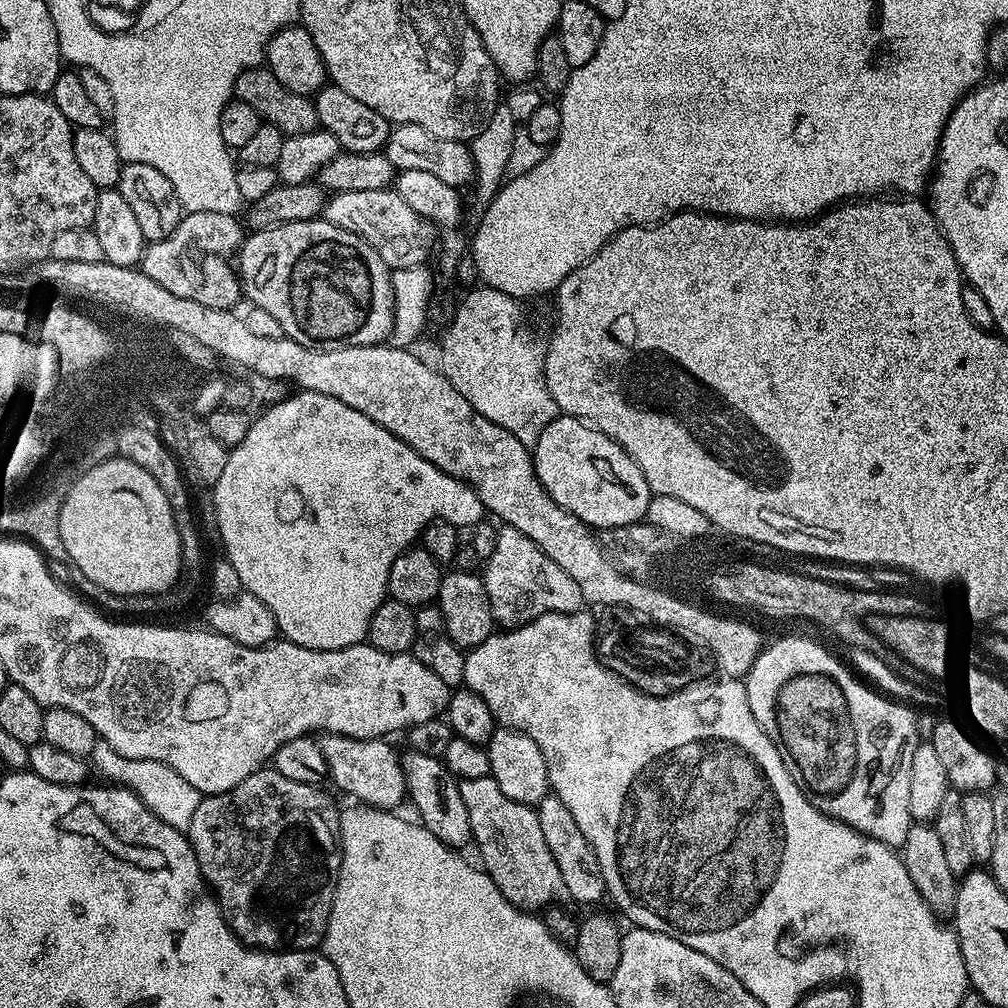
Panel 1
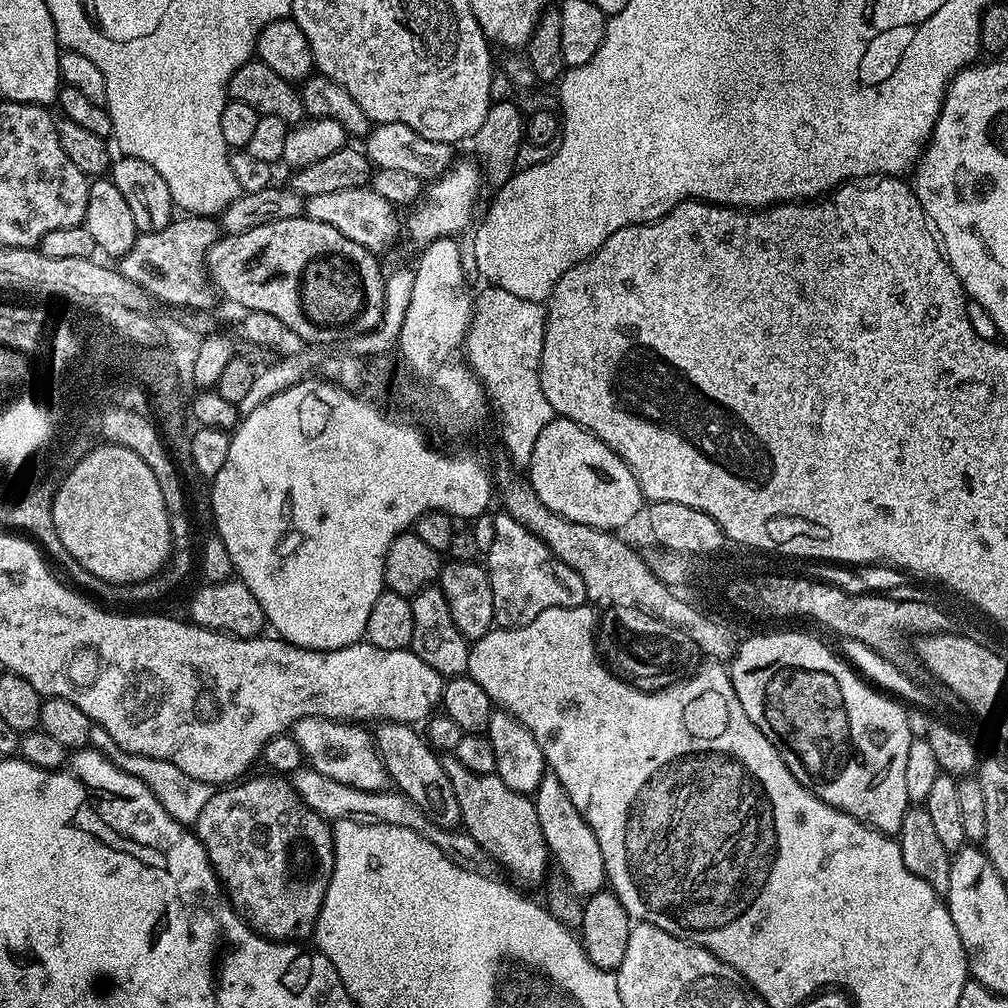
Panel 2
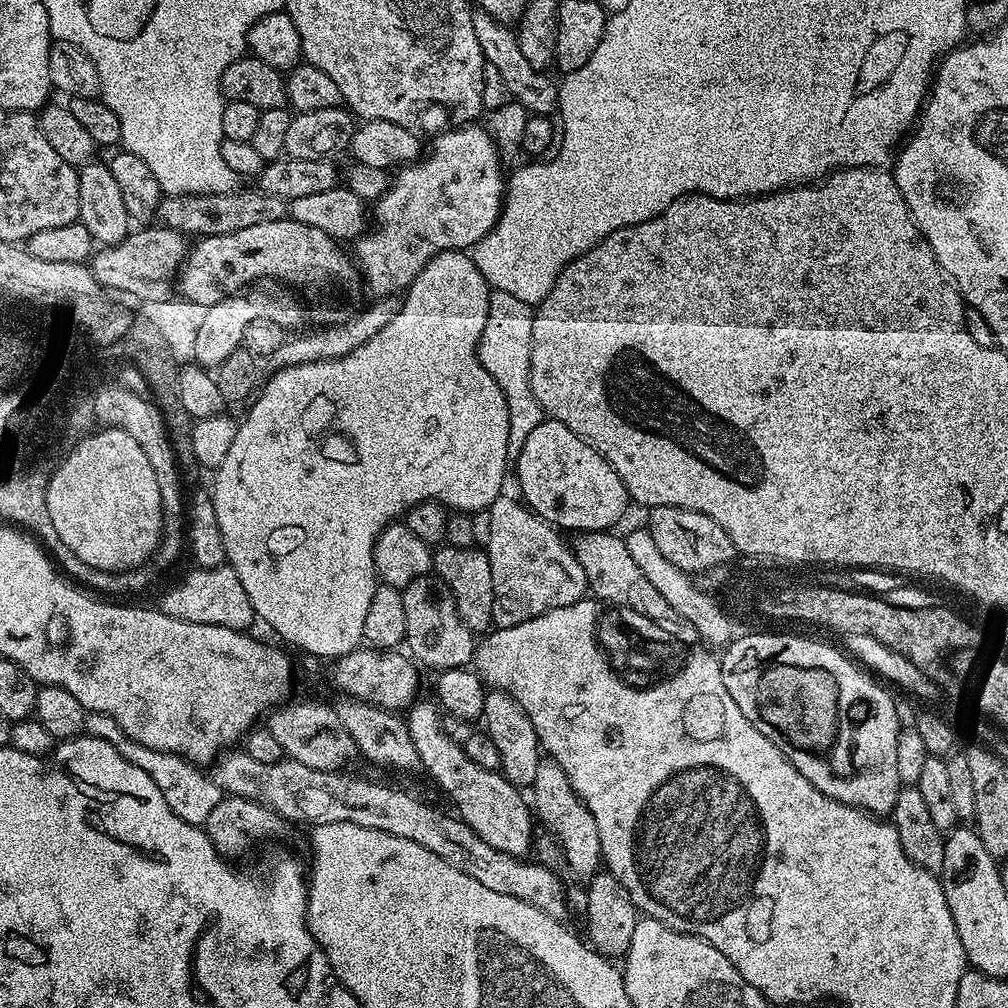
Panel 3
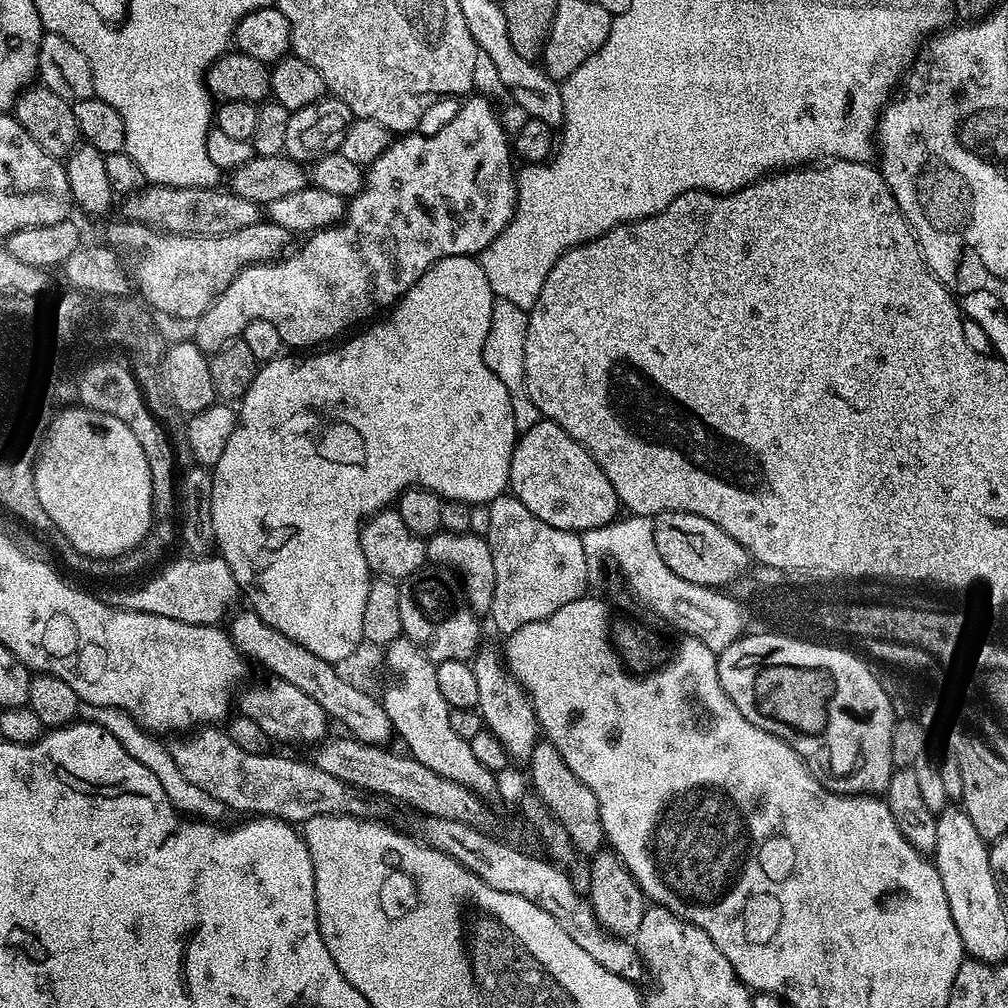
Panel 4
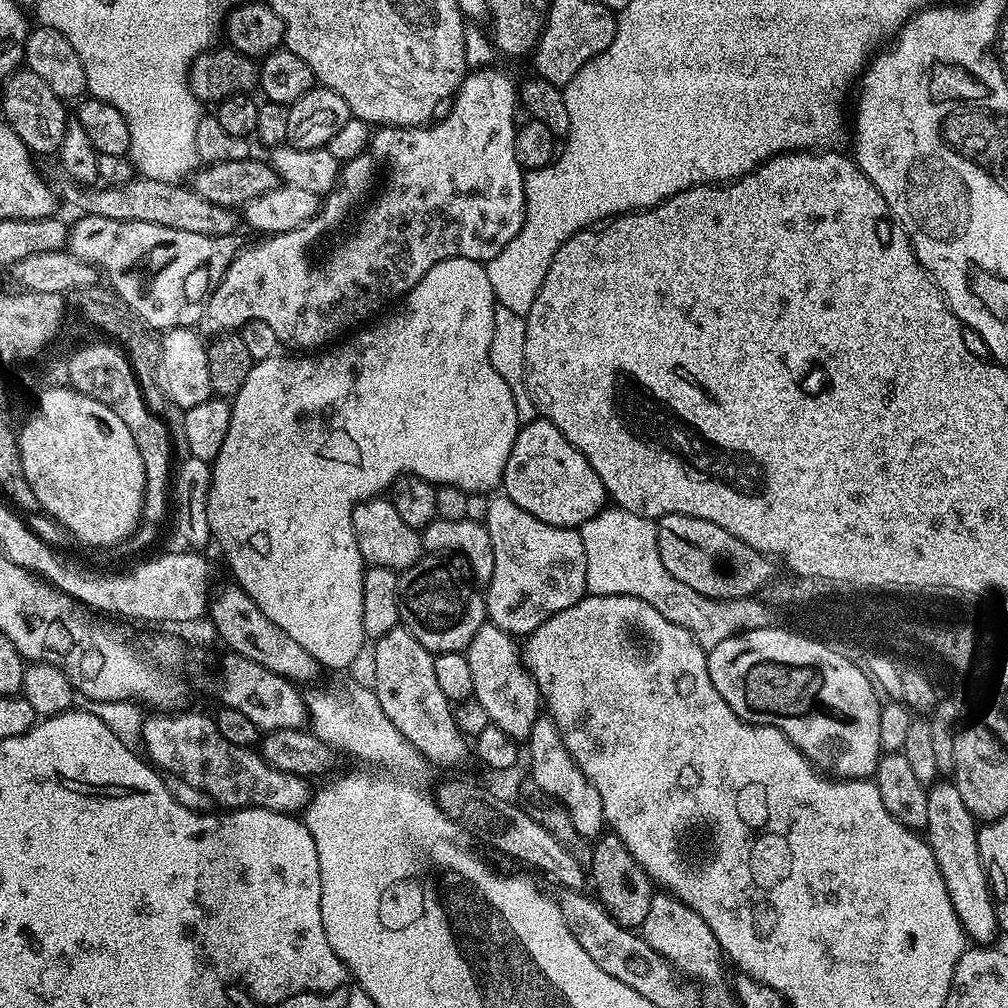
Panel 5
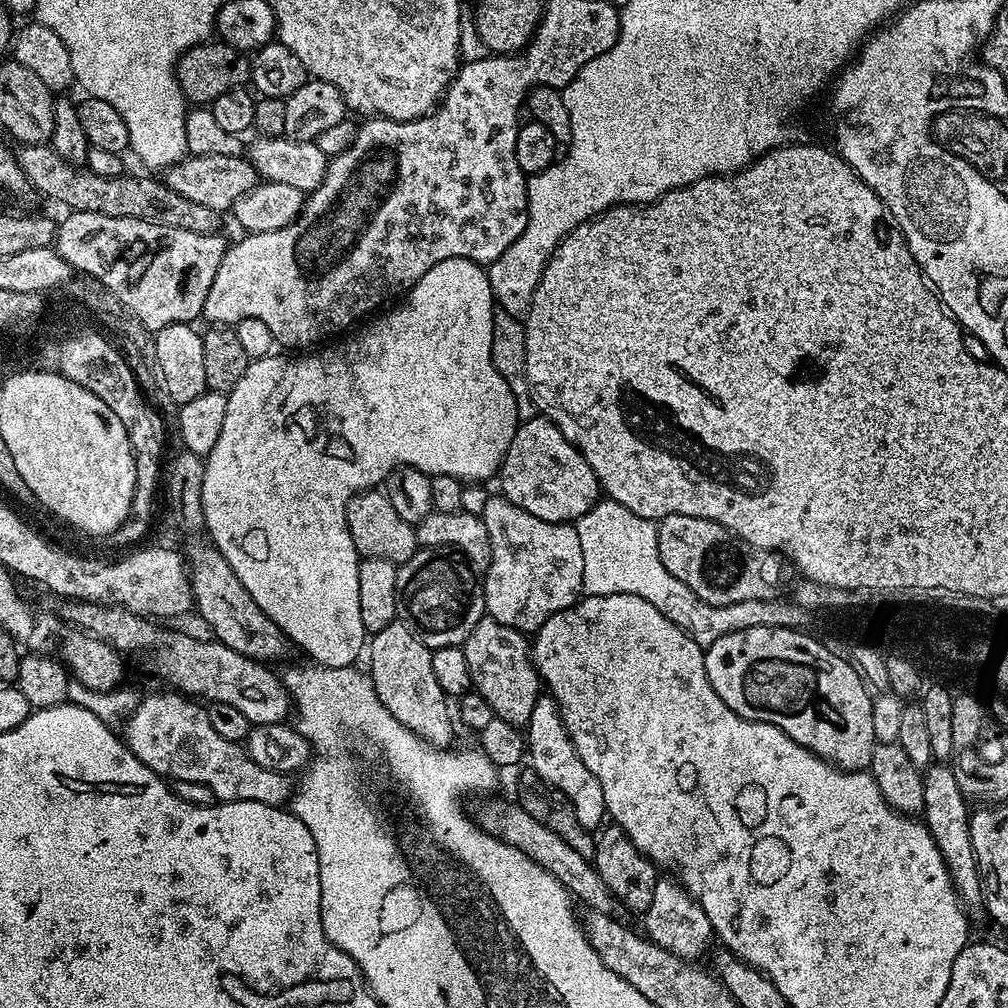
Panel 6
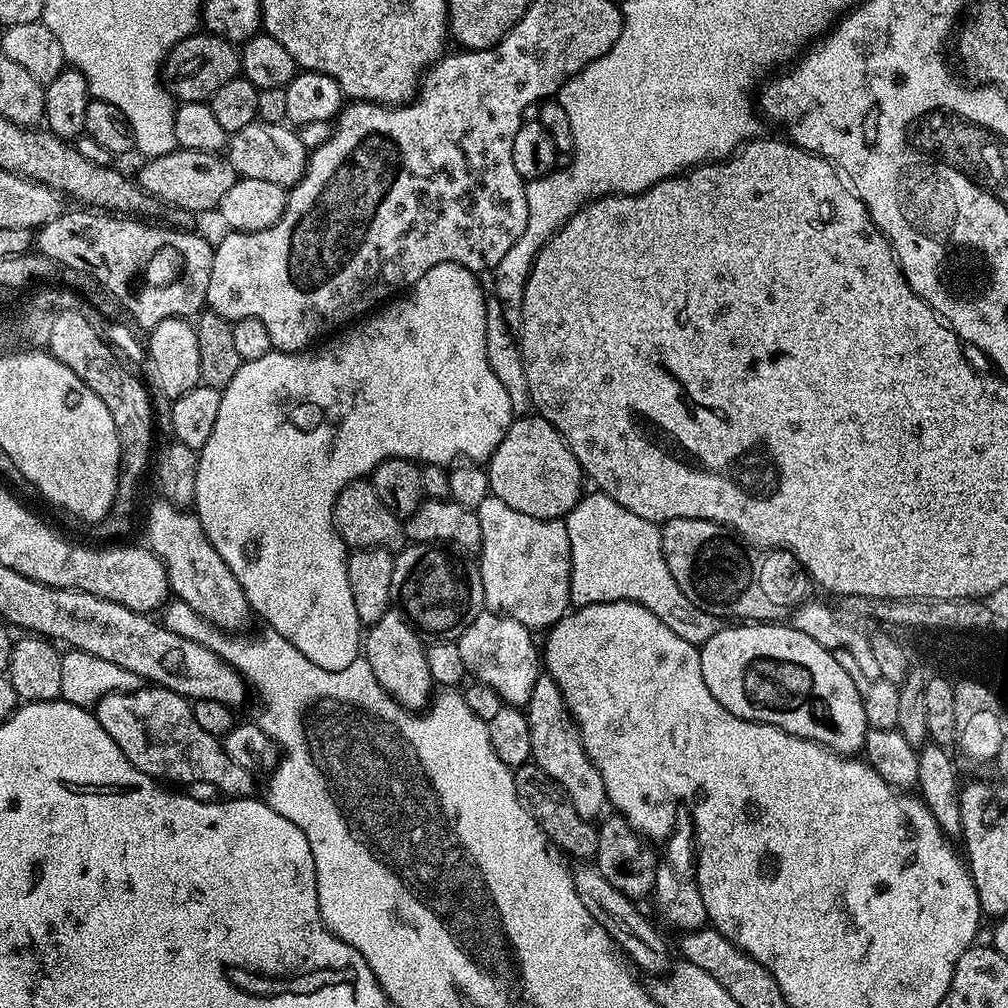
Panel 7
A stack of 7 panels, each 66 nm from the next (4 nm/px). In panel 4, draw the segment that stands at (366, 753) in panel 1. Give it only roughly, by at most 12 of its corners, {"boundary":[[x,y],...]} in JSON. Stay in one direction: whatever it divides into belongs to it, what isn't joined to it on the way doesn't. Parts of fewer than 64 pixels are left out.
{"boundary":[[264,678],[238,696],[239,715],[269,741],[316,746],[330,717],[290,682]]}

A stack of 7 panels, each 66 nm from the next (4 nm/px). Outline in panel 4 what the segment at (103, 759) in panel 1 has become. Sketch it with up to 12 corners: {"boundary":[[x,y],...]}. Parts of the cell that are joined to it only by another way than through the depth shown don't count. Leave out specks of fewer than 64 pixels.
{"boundary":[[84,704],[102,726],[142,762],[185,817],[217,819],[218,805],[178,770],[163,739],[117,708]]}

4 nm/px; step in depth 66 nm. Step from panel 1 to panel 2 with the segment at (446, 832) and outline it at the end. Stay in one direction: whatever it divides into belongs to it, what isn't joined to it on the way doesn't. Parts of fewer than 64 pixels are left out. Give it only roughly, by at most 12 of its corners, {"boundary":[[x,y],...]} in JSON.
{"boundary":[[410,724],[375,725],[389,781],[440,828],[460,824],[443,761]]}

